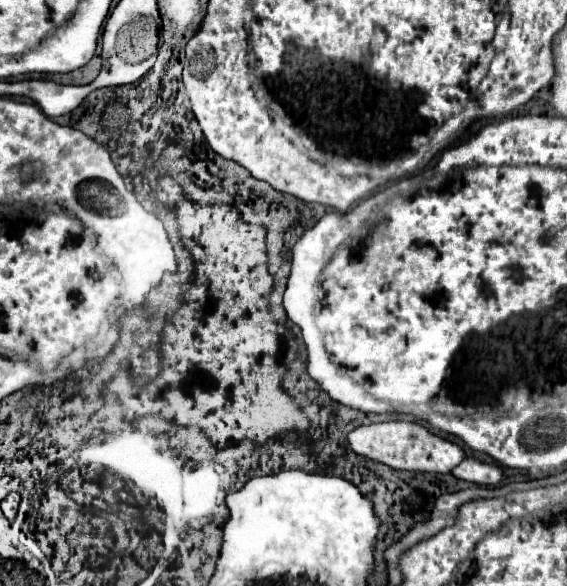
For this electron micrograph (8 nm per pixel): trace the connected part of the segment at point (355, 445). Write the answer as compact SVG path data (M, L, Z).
M382 422L360 426L348 434L348 444L352 452L370 458L374 462L382 462L394 470L410 470L410 472L430 472L430 474L450 474L464 458L464 452L458 444L434 436L420 424L414 422Z

